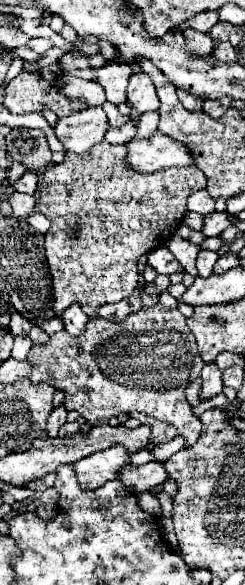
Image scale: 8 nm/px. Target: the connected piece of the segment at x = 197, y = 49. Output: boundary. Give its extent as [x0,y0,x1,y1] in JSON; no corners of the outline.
[184,29,212,55]

